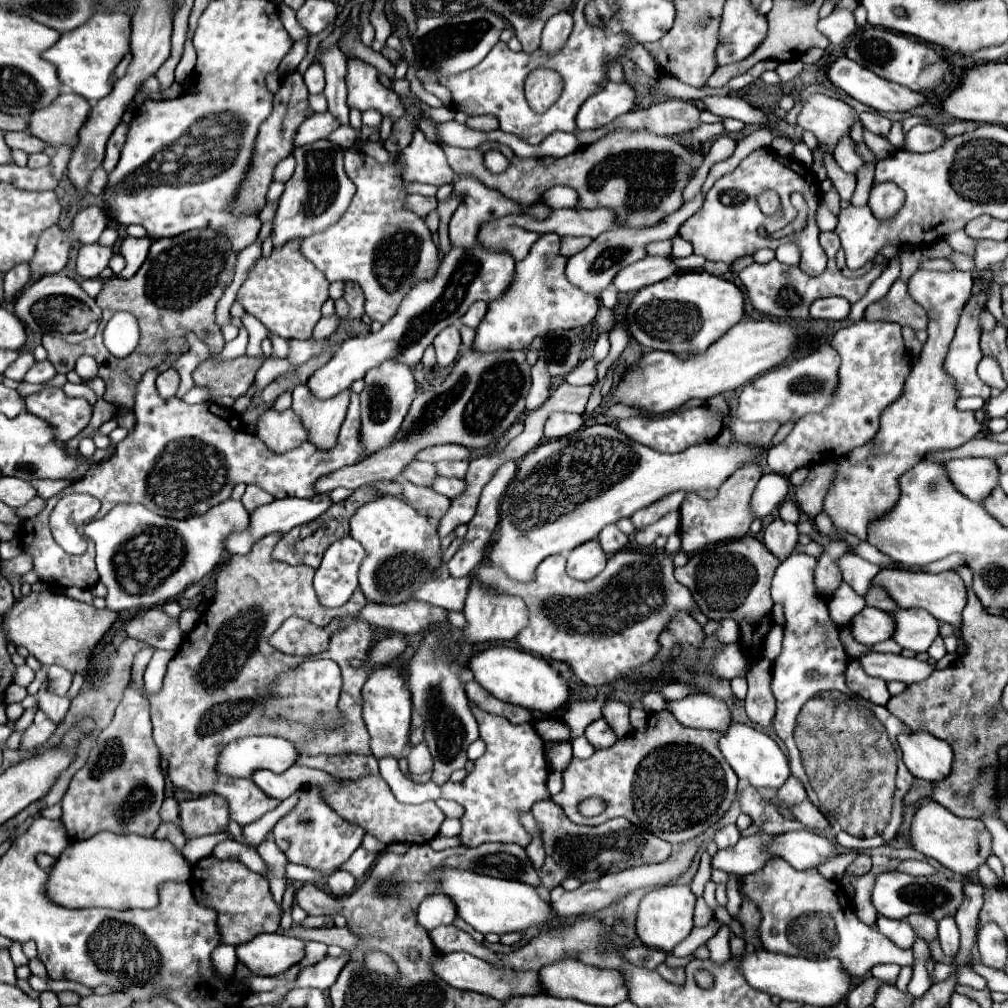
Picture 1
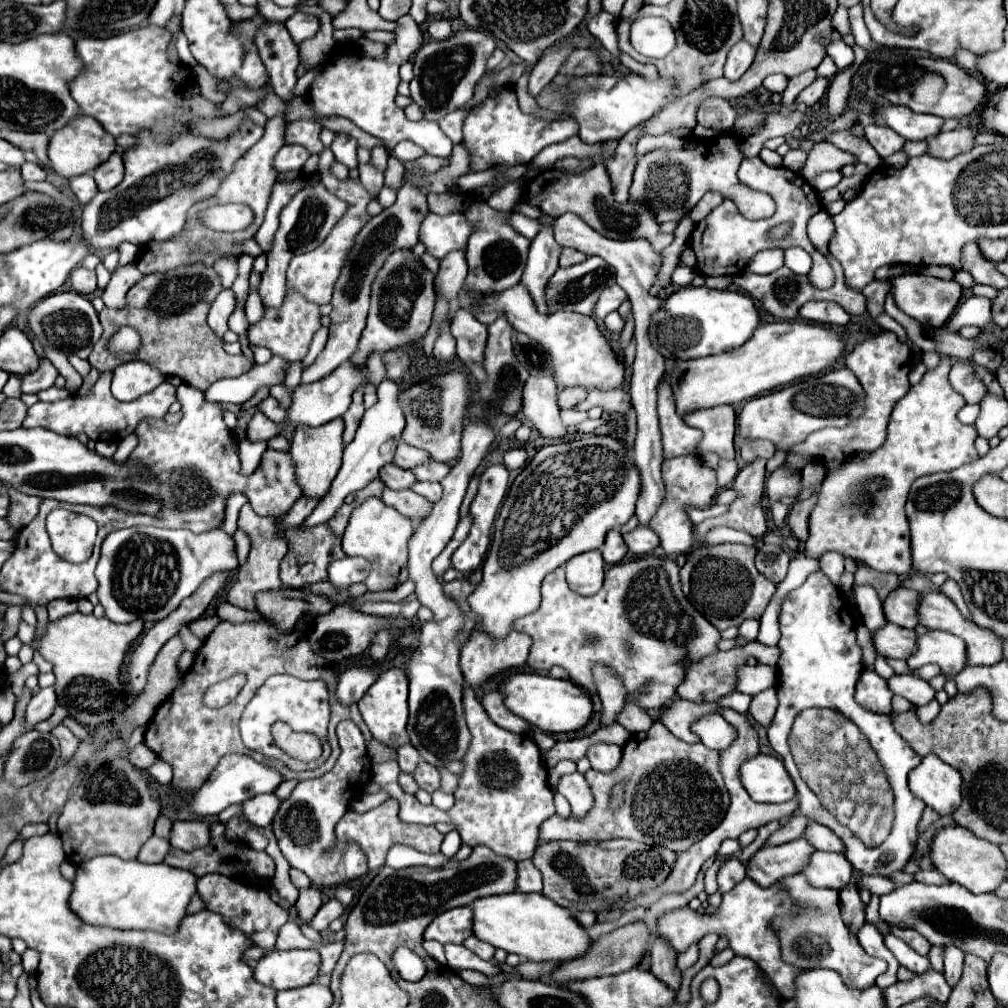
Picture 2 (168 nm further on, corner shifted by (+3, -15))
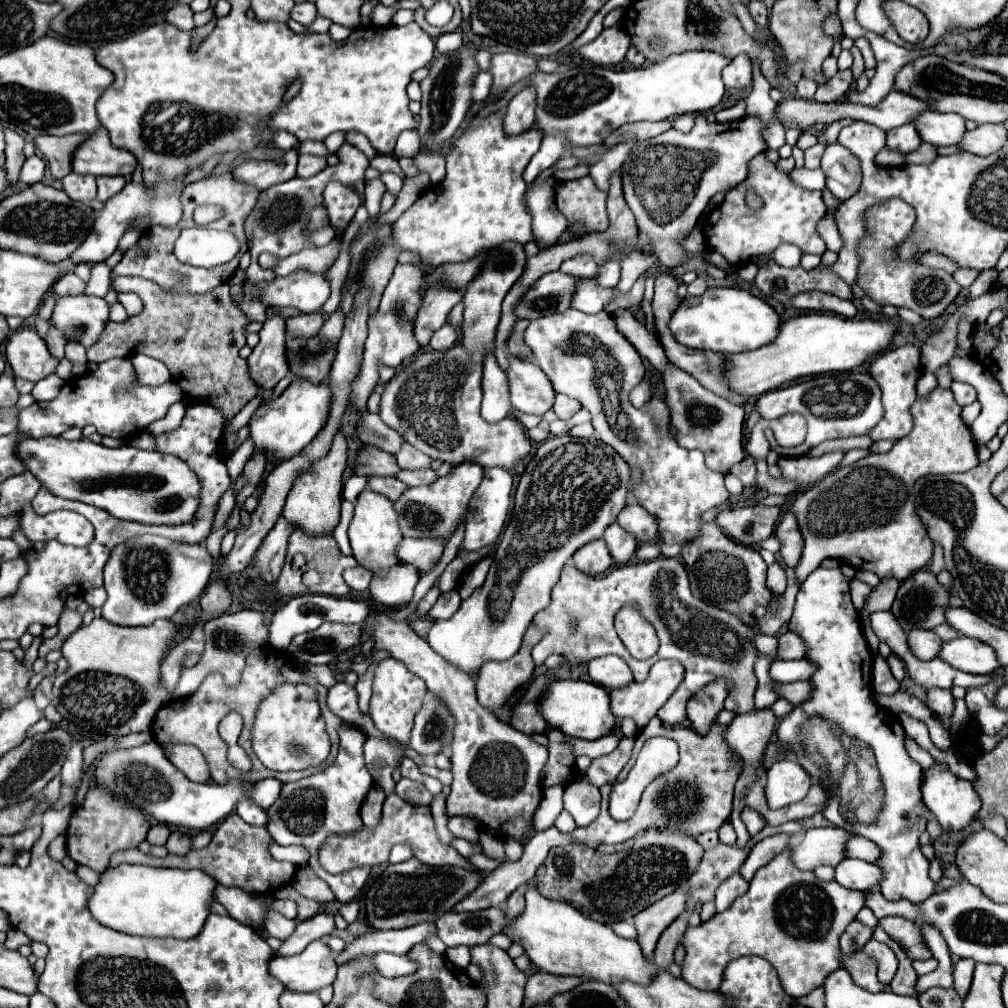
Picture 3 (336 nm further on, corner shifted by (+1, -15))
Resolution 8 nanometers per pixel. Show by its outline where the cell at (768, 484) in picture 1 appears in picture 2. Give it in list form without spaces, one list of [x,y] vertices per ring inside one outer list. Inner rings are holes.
[[[784,466],[774,470],[766,480],[766,496],[772,502],[780,502],[782,498],[796,496],[800,492],[800,474],[788,474]]]

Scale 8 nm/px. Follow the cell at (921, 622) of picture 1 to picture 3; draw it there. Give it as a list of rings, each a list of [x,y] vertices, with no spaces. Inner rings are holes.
[[[960,636],[952,642],[944,642],[940,658],[952,664],[954,668],[960,668],[970,674],[990,674],[1000,668],[994,648],[966,636]]]

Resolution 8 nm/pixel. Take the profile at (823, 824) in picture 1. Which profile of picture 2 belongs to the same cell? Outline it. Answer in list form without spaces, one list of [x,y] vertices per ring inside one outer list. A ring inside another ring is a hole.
[[[808,820],[806,832],[804,832],[806,840],[816,848],[816,850],[828,850],[828,852],[844,852],[844,844],[840,842],[840,838],[826,826],[816,824],[814,820]]]

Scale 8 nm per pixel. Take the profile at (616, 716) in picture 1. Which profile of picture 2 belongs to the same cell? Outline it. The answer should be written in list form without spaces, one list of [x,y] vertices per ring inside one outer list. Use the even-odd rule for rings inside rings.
[[[598,664],[594,668],[594,678],[598,684],[598,696],[602,700],[602,726],[610,726],[616,722],[616,716],[624,708],[626,690],[622,682],[610,674],[608,668]]]

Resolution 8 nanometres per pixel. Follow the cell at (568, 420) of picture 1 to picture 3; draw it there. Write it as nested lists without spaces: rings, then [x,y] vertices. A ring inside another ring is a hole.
[[[510,356],[508,364],[508,382],[510,382],[510,400],[512,408],[542,416],[552,408],[556,392],[550,386],[548,376],[532,360],[518,360]]]

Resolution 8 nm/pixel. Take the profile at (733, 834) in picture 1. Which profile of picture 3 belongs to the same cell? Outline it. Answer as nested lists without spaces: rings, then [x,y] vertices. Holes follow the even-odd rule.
[[[732,874],[726,882],[722,882],[722,886],[716,890],[716,910],[724,912],[726,908],[730,908],[730,904],[742,896],[748,890],[748,882],[740,876],[740,874]]]

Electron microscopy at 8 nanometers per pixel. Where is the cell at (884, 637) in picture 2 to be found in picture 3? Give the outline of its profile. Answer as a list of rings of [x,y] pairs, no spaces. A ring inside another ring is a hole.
[[[912,630],[908,636],[908,644],[910,644],[910,650],[920,660],[936,658],[942,648],[942,640],[932,630]]]

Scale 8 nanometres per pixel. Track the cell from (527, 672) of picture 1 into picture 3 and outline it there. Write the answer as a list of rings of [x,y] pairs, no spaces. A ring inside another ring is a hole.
[[[554,680],[542,696],[542,716],[550,728],[562,730],[570,738],[598,740],[612,732],[616,720],[610,712],[610,694],[606,688],[584,680]]]

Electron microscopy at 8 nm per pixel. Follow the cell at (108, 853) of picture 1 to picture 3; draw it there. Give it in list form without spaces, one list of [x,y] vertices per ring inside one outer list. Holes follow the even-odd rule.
[[[120,864],[118,868],[108,868],[98,886],[94,888],[94,896],[88,902],[92,916],[118,932],[136,934],[146,938],[194,938],[200,934],[208,914],[210,904],[214,902],[214,890],[218,882],[202,870],[178,870],[178,868],[152,868],[152,866],[134,866]]]

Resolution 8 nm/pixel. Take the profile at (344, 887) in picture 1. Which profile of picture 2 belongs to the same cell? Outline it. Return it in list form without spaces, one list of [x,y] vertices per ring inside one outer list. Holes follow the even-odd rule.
[[[332,898],[326,904],[322,904],[322,908],[318,910],[318,914],[312,918],[310,926],[316,928],[316,930],[326,930],[328,924],[332,920],[340,918],[342,914],[344,914],[344,904],[340,904],[340,900],[336,900],[336,898]]]

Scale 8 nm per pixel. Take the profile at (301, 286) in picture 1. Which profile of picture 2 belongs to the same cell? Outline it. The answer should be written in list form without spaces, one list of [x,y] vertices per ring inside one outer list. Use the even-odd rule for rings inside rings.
[[[288,292],[280,308],[264,308],[264,316],[250,326],[248,340],[256,346],[266,346],[272,354],[282,356],[288,362],[302,360],[308,354],[314,332],[320,328],[320,306],[306,300],[298,292]]]

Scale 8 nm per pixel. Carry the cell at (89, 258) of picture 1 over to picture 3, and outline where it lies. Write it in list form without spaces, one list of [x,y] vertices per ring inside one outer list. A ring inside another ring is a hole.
[[[68,272],[62,278],[58,278],[58,284],[54,284],[54,288],[50,290],[54,296],[78,296],[84,292],[84,288],[86,284],[74,272]]]

